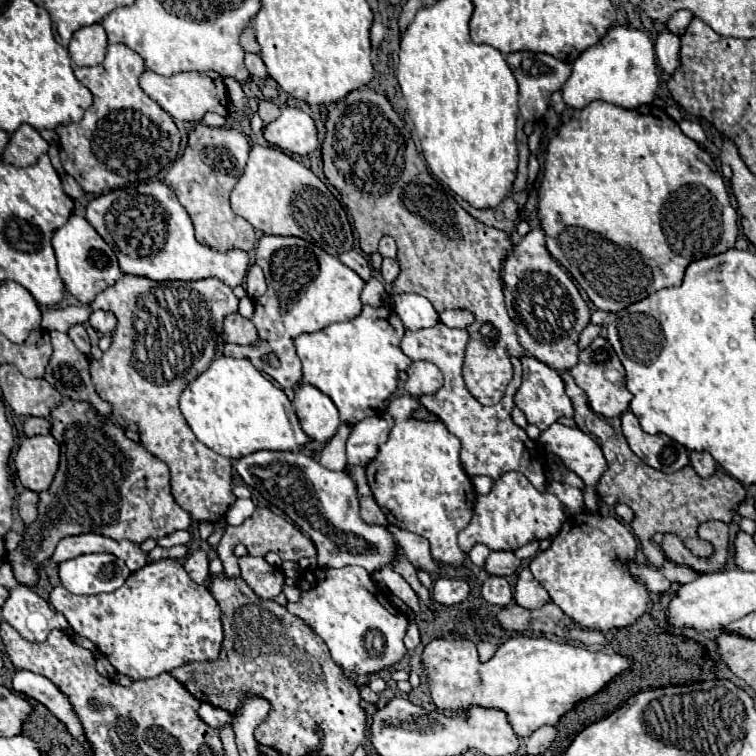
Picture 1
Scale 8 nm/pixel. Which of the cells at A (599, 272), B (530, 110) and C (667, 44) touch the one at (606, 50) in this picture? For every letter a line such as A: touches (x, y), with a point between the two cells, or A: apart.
A: touches (615, 105)
B: touches (568, 77)
C: touches (655, 56)

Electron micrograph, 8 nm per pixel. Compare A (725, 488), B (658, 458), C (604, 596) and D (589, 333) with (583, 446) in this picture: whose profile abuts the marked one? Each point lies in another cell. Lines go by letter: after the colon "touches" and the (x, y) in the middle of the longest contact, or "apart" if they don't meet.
A: touches (602, 454)
B: apart
C: touches (592, 513)
D: apart

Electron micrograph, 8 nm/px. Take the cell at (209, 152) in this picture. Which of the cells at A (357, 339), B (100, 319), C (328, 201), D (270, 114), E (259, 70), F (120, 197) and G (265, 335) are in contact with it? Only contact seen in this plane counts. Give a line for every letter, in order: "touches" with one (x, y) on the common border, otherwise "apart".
A: apart
B: apart
C: touches (232, 191)
D: apart
E: apart
F: touches (193, 224)
G: touches (257, 243)

